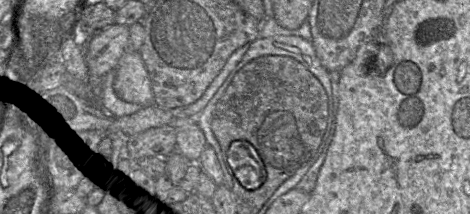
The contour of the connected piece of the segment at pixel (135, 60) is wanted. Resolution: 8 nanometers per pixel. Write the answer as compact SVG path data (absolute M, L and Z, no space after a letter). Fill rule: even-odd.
M127 50L119 60L114 89L126 102L140 106L155 104L151 80L139 51Z

